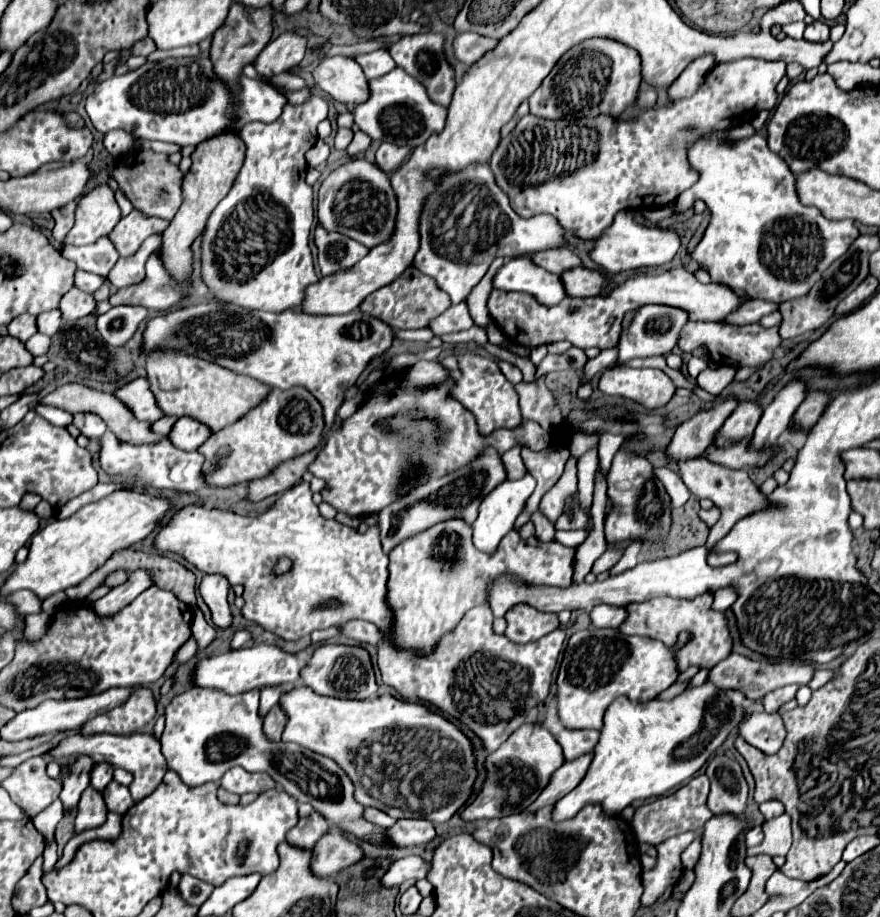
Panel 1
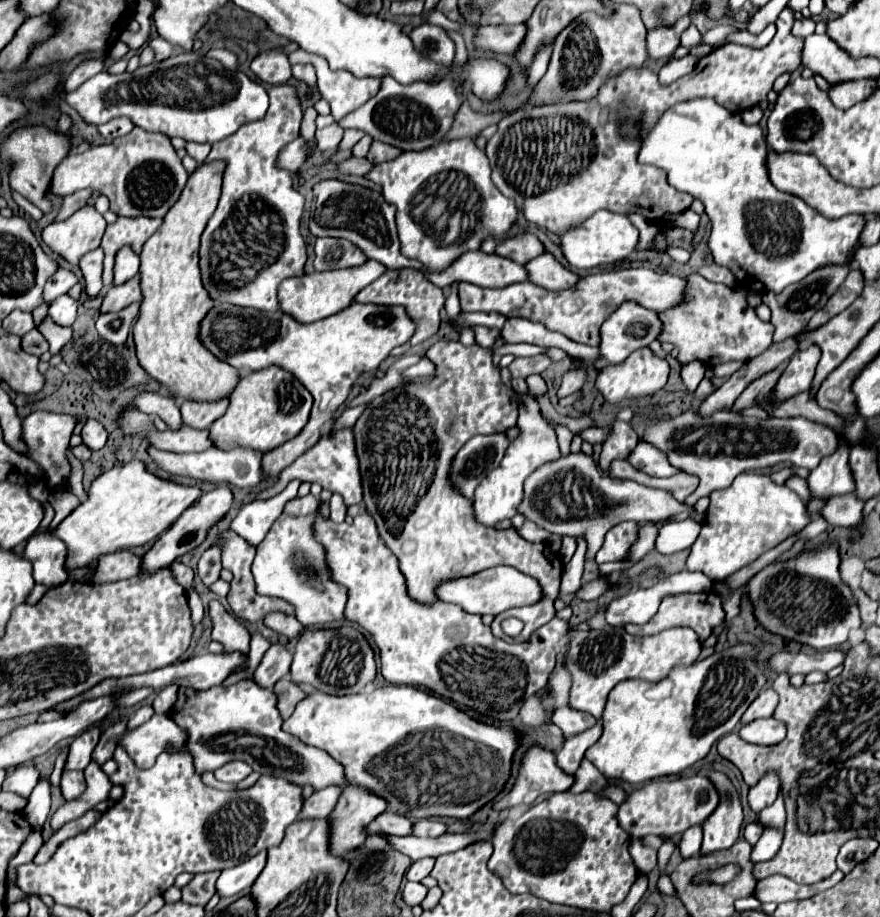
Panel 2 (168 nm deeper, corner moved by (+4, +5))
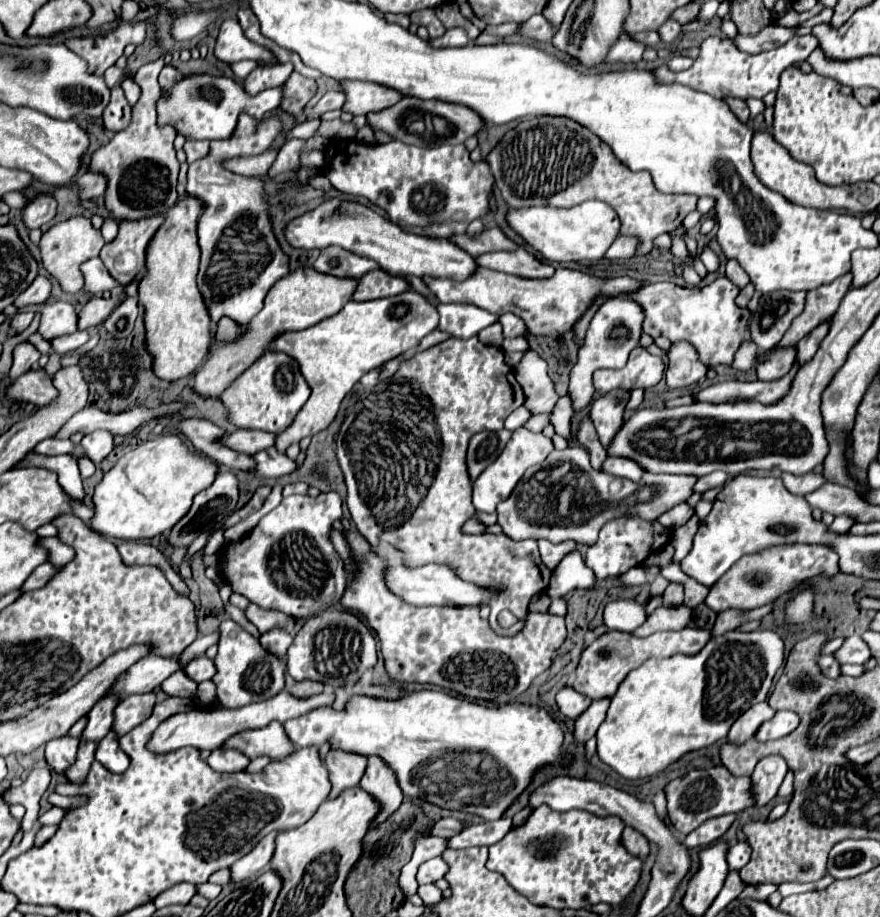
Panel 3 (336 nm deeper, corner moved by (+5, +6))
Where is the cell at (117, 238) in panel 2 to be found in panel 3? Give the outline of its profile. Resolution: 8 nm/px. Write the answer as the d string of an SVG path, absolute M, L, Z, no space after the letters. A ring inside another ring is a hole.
M154 216L146 220L122 220L118 236L104 244L100 250L100 260L108 268L110 276L126 286L136 274L144 270L144 254L150 238L164 222L164 216Z

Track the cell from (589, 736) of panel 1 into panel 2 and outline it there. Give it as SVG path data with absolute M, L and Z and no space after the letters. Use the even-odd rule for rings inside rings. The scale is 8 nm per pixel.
M563 705L563 707L555 709L551 719L563 731L565 737L573 737L575 733L581 733L583 729L589 729L597 721L595 717L591 717L591 713L577 711L577 709L569 707L569 705Z

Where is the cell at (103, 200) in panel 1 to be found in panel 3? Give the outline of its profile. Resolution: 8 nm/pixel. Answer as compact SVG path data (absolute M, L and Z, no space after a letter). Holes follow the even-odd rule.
M74 216L68 218L64 222L54 224L52 228L48 228L42 234L40 240L40 256L42 256L42 264L46 266L46 270L60 282L62 290L66 292L78 292L82 290L82 274L80 274L80 264L88 258L98 256L100 248L104 246L104 236L98 228L92 226L90 218L86 216Z

